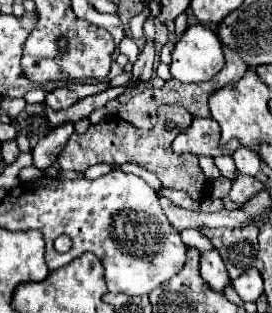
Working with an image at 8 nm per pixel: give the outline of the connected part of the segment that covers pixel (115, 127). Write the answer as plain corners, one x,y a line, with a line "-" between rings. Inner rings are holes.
175,105
159,107
157,123
149,131
137,129
119,117
111,117
99,125
91,125
83,135
71,135
57,161
61,165
61,171
85,171
87,167
97,163
109,163
109,165
137,163
147,171
155,173
163,187
183,189
191,199
203,201
209,195
209,181
205,179
199,167
199,159
195,155
175,155
171,151
171,141
179,133
179,127
185,127
187,123
191,123
191,115
187,115
185,108
175,107
-
167,121
173,121
175,127
165,129

